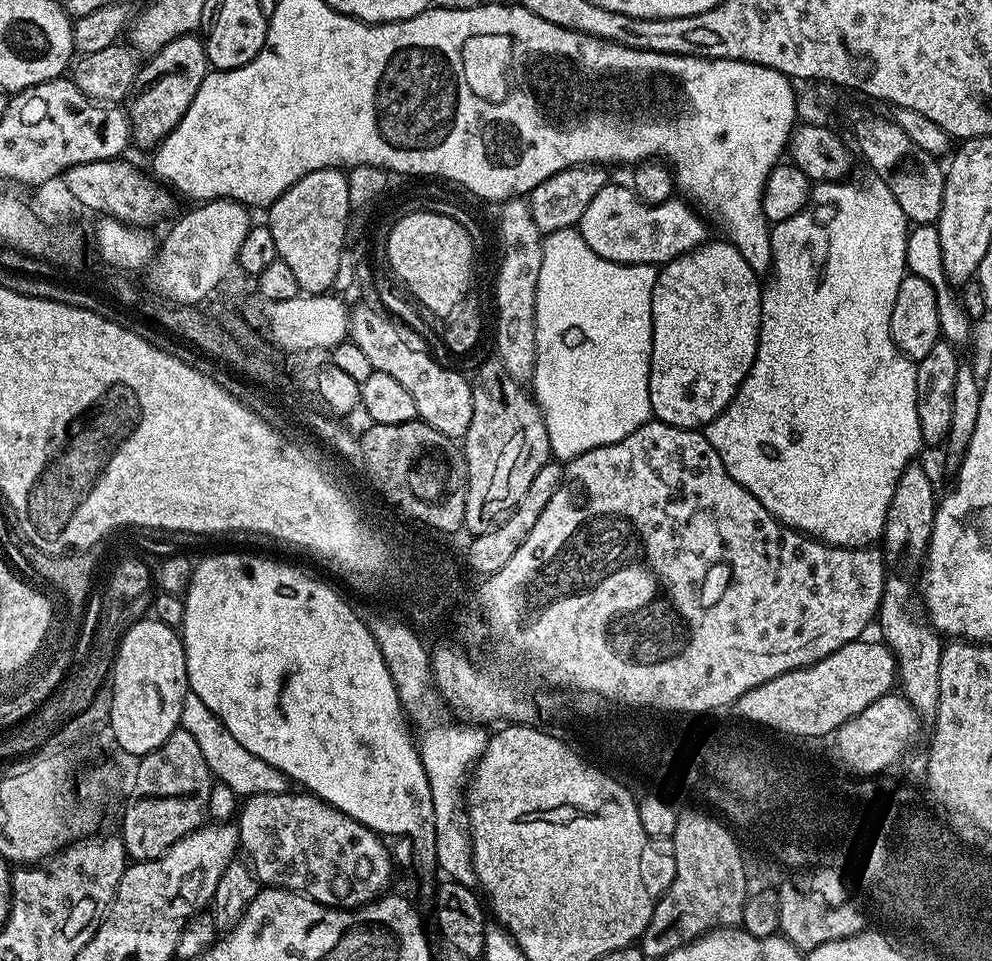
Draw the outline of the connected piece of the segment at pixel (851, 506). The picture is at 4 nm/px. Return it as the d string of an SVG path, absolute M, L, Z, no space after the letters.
M820 182L813 187L808 205L794 218L778 222L770 232L772 238L772 270L770 279L760 297L760 345L756 351L756 360L750 366L742 386L734 394L718 418L714 418L703 429L705 438L718 450L722 466L770 514L797 532L823 540L833 548L867 548L875 545L884 535L886 510L890 510L890 498L894 498L894 486L908 464L922 449L920 427L918 426L918 378L916 364L898 350L890 334L890 314L894 310L894 298L898 298L898 286L902 286L906 275L906 244L910 231L910 221L902 214L902 206L888 192L888 187L879 182L872 182L869 188L848 182Z

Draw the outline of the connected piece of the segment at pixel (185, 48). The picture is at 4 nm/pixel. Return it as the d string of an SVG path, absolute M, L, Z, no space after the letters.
M189 34L174 38L174 42L162 46L162 50L151 53L149 60L152 61L136 73L138 87L126 108L128 119L132 121L131 143L135 147L137 144L147 150L155 149L176 129L178 122L182 122L186 110L190 110L198 86L202 86L210 71L205 41L198 37Z

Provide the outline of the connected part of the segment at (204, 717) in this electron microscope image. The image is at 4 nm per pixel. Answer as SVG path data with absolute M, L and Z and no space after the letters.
M191 690L182 702L180 727L185 728L198 742L198 747L202 750L202 758L206 758L206 766L212 771L213 777L219 783L230 786L230 790L234 790L237 797L282 794L289 791L288 777L274 766L270 766L270 762L262 762L258 754L250 754L250 750L246 750L246 746L242 746L242 742L238 742L238 738L234 738L234 734L230 734L226 726L222 726L214 710L210 710L210 706L206 706L206 702L202 702L202 698L198 698L198 694L194 694Z

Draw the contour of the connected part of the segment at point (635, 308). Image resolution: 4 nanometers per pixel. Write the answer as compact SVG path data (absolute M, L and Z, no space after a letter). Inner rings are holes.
M576 228L558 230L544 236L542 270L538 270L538 290L536 291L536 365L530 388L534 393L536 403L540 406L541 414L544 415L544 425L552 447L551 455L557 461L567 462L578 454L586 454L586 450L622 442L622 438L626 438L626 434L634 434L634 430L638 430L638 426L653 419L648 375L652 357L652 295L657 271L658 268L655 264L619 264L594 254L594 250L590 250L590 246L586 246L582 234Z

